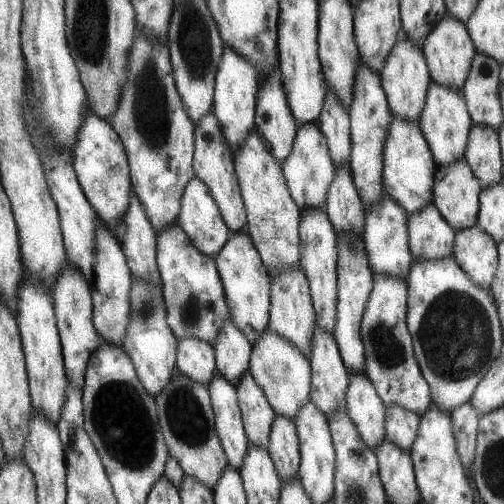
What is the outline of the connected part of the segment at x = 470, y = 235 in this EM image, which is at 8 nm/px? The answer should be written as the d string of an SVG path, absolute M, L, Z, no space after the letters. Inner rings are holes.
M475 224L460 231L454 230L454 240L450 250L451 256L467 277L473 283L488 290L497 265L496 243L493 238Z

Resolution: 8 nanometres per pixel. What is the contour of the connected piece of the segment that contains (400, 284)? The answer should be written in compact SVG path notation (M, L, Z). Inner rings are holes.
M372 272L372 288L368 293L361 319L359 339L363 346L363 371L385 405L397 404L415 415L421 415L431 404L429 386L415 359L412 341L406 328L406 281L400 275Z

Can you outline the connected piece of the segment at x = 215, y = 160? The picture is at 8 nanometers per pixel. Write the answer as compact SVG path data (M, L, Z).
M213 110L201 115L194 123L192 131L194 150L192 153L192 168L194 174L207 186L213 198L219 215L230 232L245 231L245 212L234 172L232 151L222 136L222 131Z

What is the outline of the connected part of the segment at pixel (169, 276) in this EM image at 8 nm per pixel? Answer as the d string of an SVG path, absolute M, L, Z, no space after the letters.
M168 223L155 234L155 267L160 277L160 286L166 307L166 322L176 339L184 337L197 338L212 346L216 331L229 317L221 282L218 278L213 257L198 252L189 241L187 234L177 223Z

